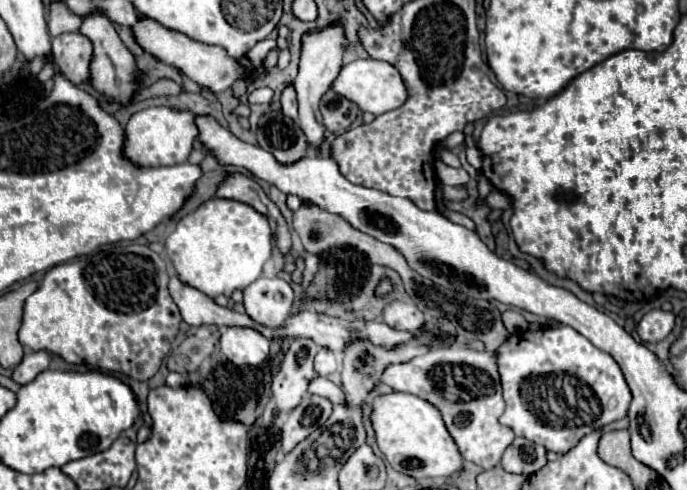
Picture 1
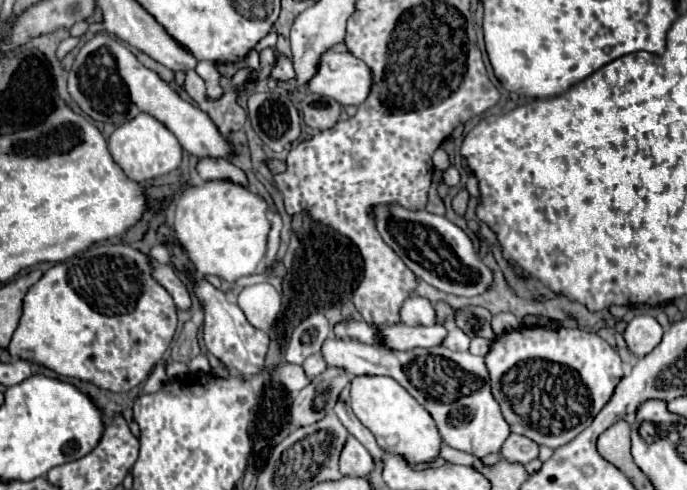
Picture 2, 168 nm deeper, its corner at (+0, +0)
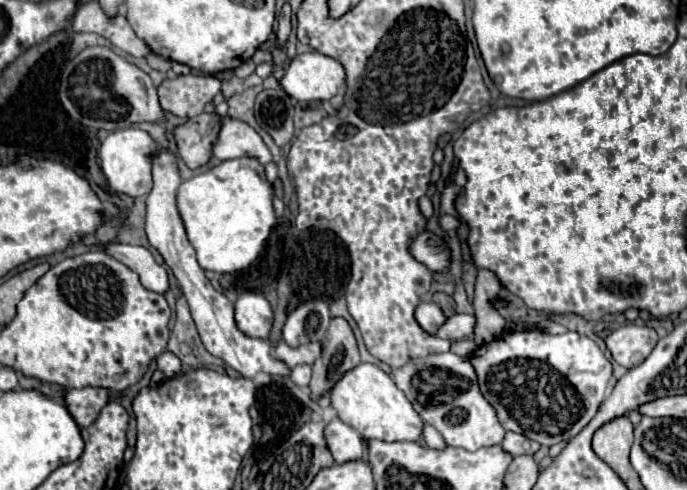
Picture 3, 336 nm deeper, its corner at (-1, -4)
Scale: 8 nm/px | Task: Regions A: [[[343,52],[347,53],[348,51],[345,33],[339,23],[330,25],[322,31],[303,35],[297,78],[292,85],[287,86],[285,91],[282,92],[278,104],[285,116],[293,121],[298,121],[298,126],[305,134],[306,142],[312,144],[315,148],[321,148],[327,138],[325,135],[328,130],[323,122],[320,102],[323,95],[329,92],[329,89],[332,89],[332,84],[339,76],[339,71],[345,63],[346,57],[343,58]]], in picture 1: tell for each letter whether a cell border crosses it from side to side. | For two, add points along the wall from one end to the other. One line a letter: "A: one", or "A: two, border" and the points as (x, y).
A: two, border (293, 85), (297, 101), (298, 120)

